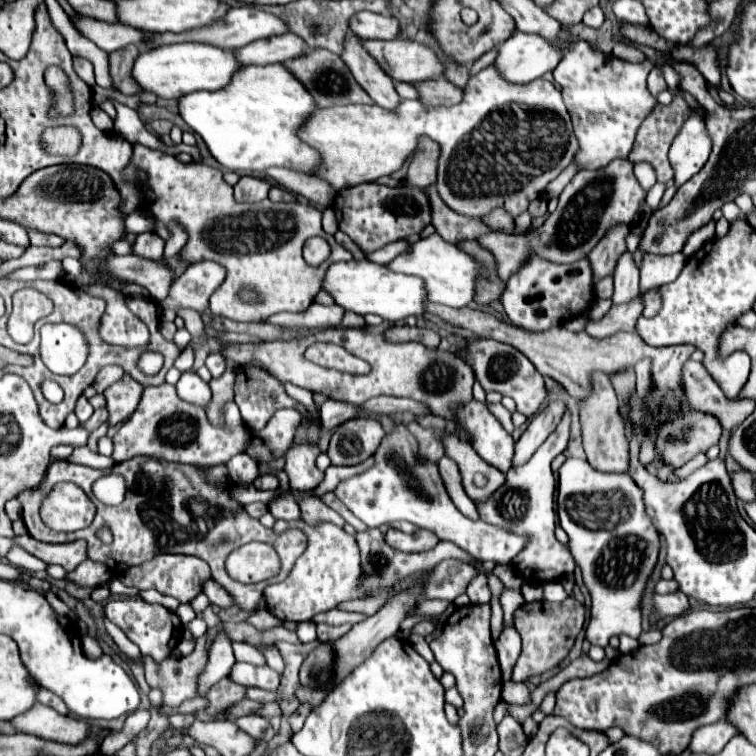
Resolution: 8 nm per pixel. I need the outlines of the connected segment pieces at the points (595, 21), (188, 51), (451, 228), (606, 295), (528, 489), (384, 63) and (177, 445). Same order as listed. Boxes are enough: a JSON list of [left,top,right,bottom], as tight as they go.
[[583,7,603,27],[133,43,239,99],[425,185,491,243],[595,277,613,299],[473,411,575,585],[361,39,443,83],[113,383,247,465]]

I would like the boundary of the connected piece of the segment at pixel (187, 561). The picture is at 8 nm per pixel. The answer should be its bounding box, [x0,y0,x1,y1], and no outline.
[119,555,209,603]

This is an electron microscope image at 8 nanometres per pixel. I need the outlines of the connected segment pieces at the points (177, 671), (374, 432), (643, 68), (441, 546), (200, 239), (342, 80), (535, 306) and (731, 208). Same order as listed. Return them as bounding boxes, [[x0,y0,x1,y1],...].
[[145,637,207,707],[327,417,385,465],[553,39,657,169],[355,529,473,589],[123,143,353,321],[283,47,373,107],[501,253,593,331],[721,203,747,223]]

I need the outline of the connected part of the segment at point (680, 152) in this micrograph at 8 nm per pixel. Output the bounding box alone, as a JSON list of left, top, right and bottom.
[669,111,711,187]

